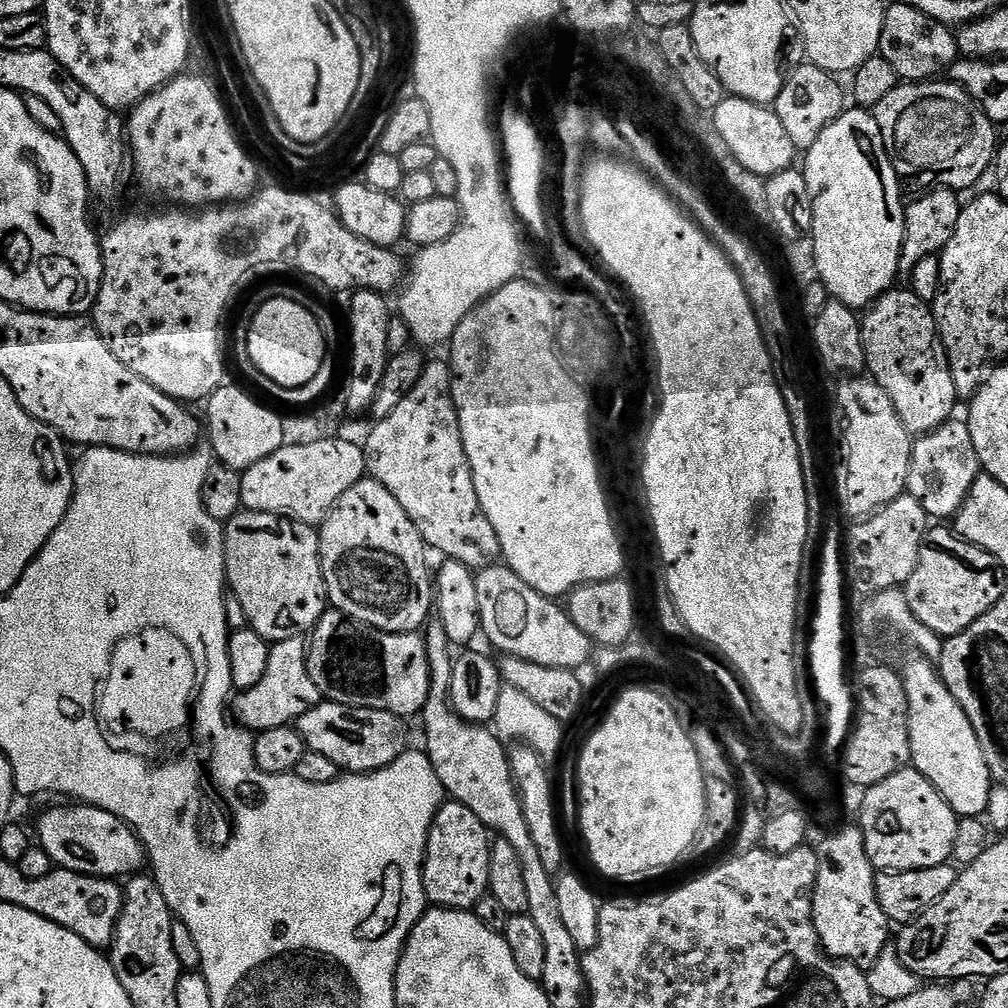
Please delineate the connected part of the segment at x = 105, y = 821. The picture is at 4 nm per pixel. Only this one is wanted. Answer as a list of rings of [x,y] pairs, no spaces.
[[[69,803],[69,808],[52,808],[40,816],[34,828],[34,836],[39,847],[50,854],[53,865],[66,872],[77,872],[83,876],[102,876],[105,878],[131,877],[145,867],[146,853],[144,843],[132,828],[101,808],[90,804]]]

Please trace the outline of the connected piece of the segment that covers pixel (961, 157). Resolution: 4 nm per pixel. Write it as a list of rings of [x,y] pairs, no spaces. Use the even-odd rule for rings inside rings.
[[[936,82],[927,85],[929,100],[916,100],[920,96],[916,88],[904,86],[886,94],[874,109],[884,148],[903,187],[912,194],[923,194],[935,187],[957,190],[974,185],[993,167],[997,125],[971,99],[948,100],[951,90],[939,88]]]

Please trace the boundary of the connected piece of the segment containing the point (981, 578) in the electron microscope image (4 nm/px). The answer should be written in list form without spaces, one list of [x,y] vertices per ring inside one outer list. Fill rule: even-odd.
[[[932,526],[922,542],[918,566],[914,566],[914,574],[910,574],[910,578],[902,587],[906,602],[910,602],[910,610],[914,610],[914,618],[918,618],[922,626],[934,630],[934,634],[947,638],[962,634],[966,626],[974,626],[974,622],[978,622],[978,618],[982,618],[982,614],[986,614],[986,610],[990,610],[994,602],[1002,598],[1002,590],[1006,587],[1004,576],[1005,569],[1001,568],[1000,563],[989,552],[966,542],[961,536],[957,536],[951,527]]]

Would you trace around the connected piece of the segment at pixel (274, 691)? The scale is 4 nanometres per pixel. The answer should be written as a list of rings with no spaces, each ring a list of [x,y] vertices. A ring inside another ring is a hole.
[[[295,636],[272,644],[266,675],[258,682],[258,686],[235,693],[230,712],[240,727],[247,728],[253,734],[259,734],[266,730],[274,730],[278,726],[295,725],[296,720],[302,718],[302,714],[306,714],[306,710],[321,703],[321,700],[318,686],[314,686],[314,678],[310,678],[305,641]]]

